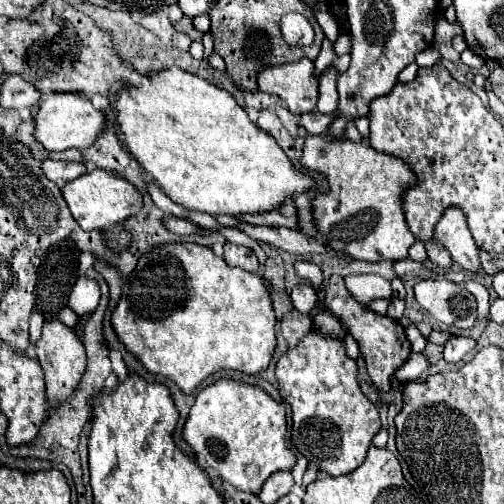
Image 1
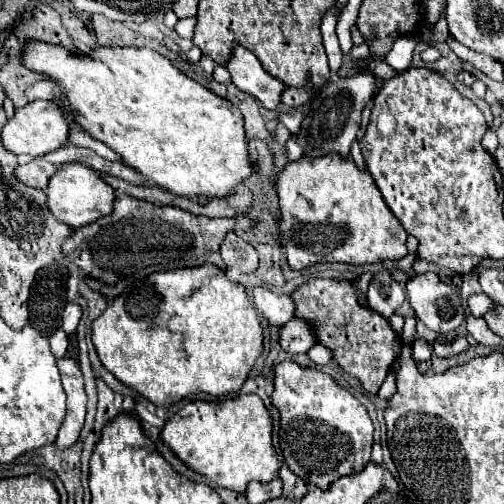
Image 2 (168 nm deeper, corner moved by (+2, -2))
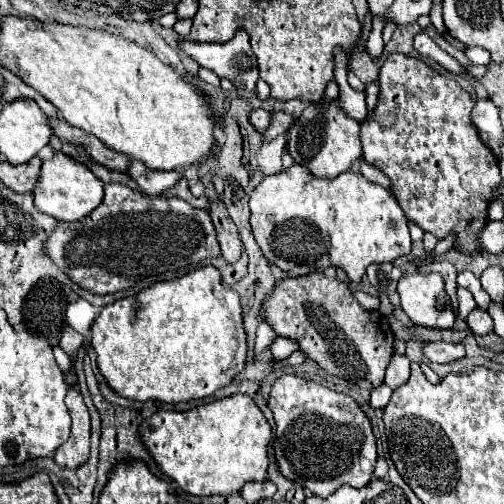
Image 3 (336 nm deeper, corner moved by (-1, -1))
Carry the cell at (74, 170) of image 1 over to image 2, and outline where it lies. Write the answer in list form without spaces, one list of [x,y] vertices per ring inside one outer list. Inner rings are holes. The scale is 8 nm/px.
[[[33,158],[27,164],[19,164],[13,170],[13,176],[25,186],[45,190],[45,184],[49,182],[49,176],[53,176],[53,170],[57,170],[57,166],[49,164],[45,158]]]

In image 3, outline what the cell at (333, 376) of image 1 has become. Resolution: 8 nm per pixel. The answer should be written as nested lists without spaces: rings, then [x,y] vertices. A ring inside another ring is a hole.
[[[282,375],[270,391],[268,407],[274,413],[274,455],[278,469],[318,497],[332,495],[340,485],[366,487],[376,465],[376,439],[362,407],[348,395],[336,393],[296,375]]]

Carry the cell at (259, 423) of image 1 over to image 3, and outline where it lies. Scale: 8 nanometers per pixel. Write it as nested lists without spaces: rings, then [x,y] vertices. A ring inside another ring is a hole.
[[[230,395],[188,411],[158,411],[152,415],[152,421],[150,417],[144,419],[144,423],[140,425],[140,435],[150,455],[156,459],[158,467],[168,477],[172,477],[184,491],[198,497],[212,493],[238,493],[240,487],[244,487],[244,483],[264,481],[268,475],[268,443],[272,439],[272,429],[258,405],[254,403],[254,399],[248,395]]]

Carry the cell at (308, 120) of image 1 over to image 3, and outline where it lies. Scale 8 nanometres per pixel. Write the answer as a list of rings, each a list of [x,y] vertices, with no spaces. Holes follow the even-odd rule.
[[[256,109],[256,111],[252,113],[252,123],[254,123],[256,129],[264,131],[264,129],[270,127],[270,123],[272,123],[272,113],[266,111],[266,109]]]

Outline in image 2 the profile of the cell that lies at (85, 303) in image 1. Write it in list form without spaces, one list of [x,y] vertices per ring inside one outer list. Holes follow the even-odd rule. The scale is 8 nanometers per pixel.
[[[75,302],[67,304],[65,310],[63,310],[63,326],[61,326],[65,330],[65,334],[73,334],[77,330],[79,320],[81,320],[81,308],[79,308],[79,304],[75,304]]]

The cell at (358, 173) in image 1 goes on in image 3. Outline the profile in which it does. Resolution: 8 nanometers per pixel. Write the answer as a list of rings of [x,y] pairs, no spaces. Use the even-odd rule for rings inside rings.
[[[294,163],[294,165],[292,165],[290,169],[286,169],[286,171],[280,171],[280,173],[276,173],[276,175],[268,175],[268,177],[258,185],[258,189],[256,189],[256,191],[252,193],[252,197],[250,197],[250,213],[252,213],[252,215],[250,215],[250,225],[252,225],[252,233],[254,233],[254,237],[256,237],[256,243],[258,243],[260,249],[264,251],[266,259],[268,259],[270,263],[274,263],[276,267],[280,267],[282,271],[290,271],[290,267],[322,269],[322,267],[330,267],[330,265],[332,265],[332,267],[342,267],[342,269],[348,273],[350,281],[352,281],[352,283],[358,283],[360,277],[366,273],[368,265],[394,261],[394,259],[404,257],[404,255],[410,253],[410,231],[408,231],[408,219],[406,219],[404,211],[402,211],[400,207],[396,207],[396,199],[394,199],[384,187],[370,183],[366,177],[362,177],[362,175],[356,173],[356,171],[344,171],[344,173],[340,173],[340,175],[334,177],[334,179],[324,179],[324,177],[312,175],[304,165]]]

